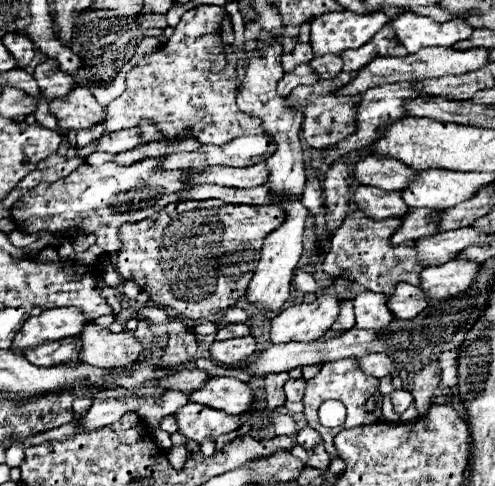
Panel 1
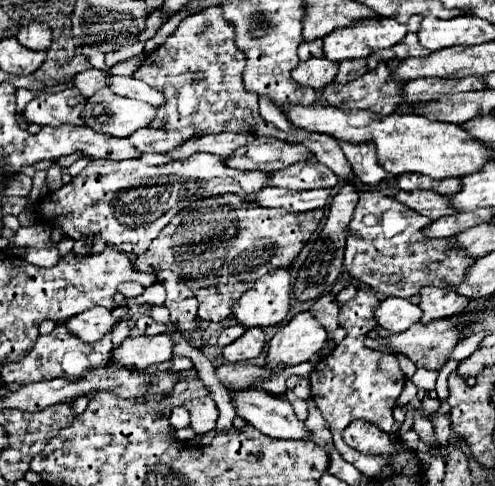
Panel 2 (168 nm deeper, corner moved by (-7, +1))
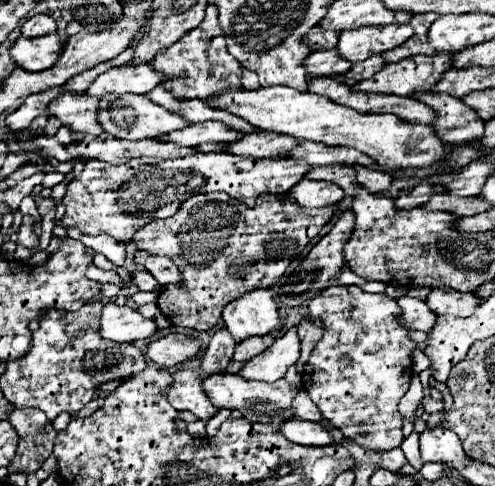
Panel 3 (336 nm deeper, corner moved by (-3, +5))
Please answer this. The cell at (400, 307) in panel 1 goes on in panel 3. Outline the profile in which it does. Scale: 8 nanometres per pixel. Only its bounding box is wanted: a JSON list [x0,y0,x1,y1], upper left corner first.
[427,287,479,317]

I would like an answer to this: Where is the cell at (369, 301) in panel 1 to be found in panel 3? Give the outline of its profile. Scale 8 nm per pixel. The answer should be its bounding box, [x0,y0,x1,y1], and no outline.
[397,297,437,331]

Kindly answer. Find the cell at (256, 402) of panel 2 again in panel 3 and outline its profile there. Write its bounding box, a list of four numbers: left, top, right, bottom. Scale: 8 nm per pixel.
[281,419,335,447]

